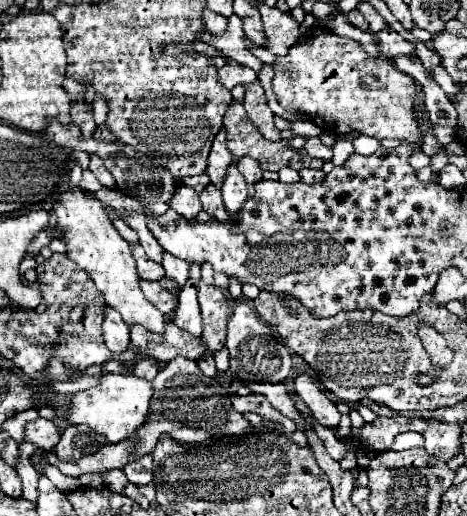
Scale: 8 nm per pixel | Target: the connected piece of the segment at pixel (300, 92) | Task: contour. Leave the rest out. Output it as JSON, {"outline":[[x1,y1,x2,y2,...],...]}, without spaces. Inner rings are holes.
{"outline":[[316,30,312,36,298,40,288,56,278,58,274,64,274,92,284,108,296,108,306,114,314,124,322,126,330,134,362,132,372,138,398,138,406,144,422,144,422,130,412,114,416,98,416,82,408,74,400,72,392,60,370,58,364,48,350,38,336,36,328,30]]}

